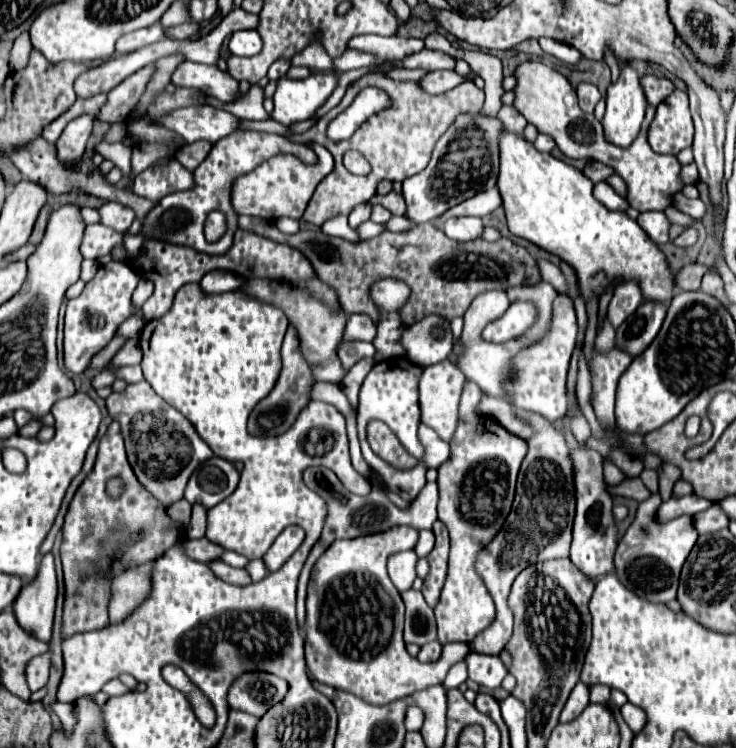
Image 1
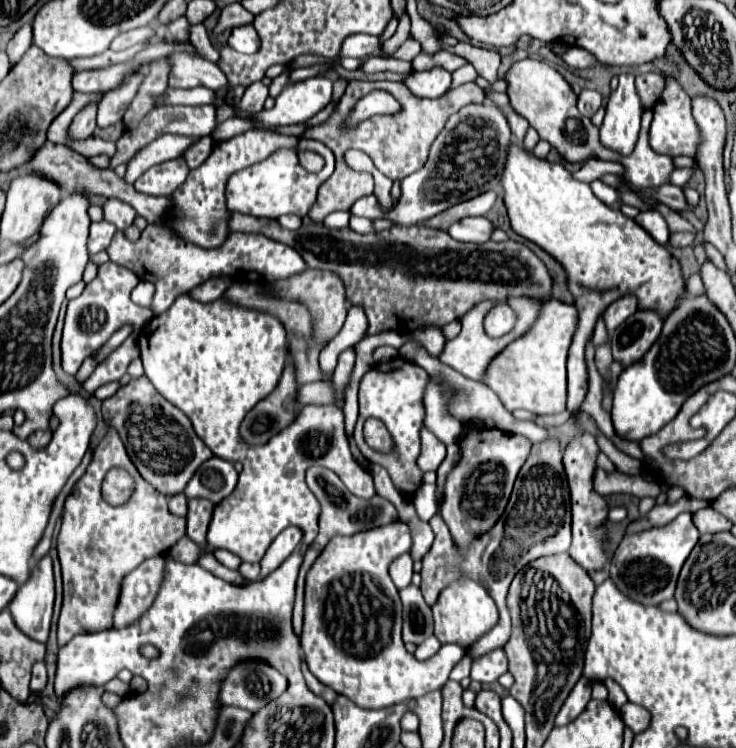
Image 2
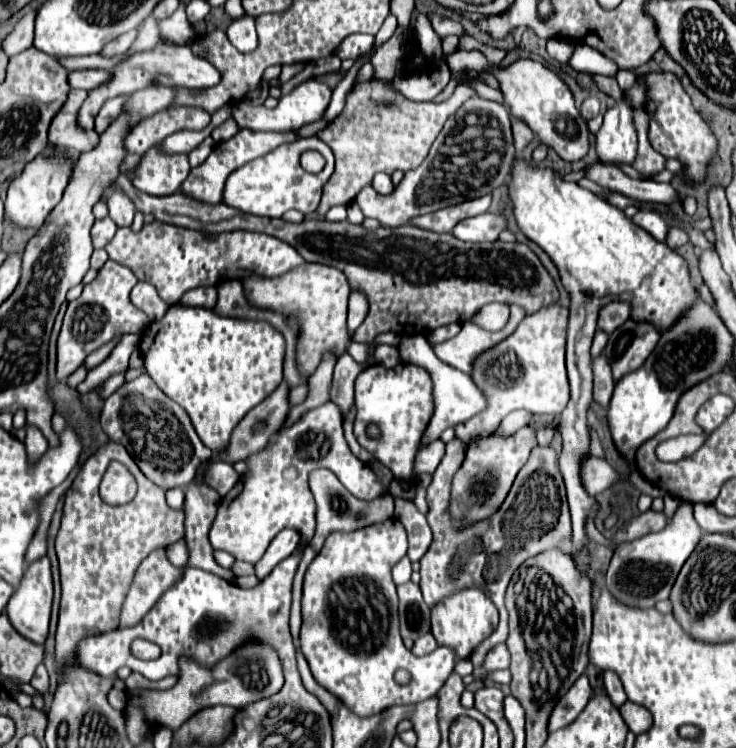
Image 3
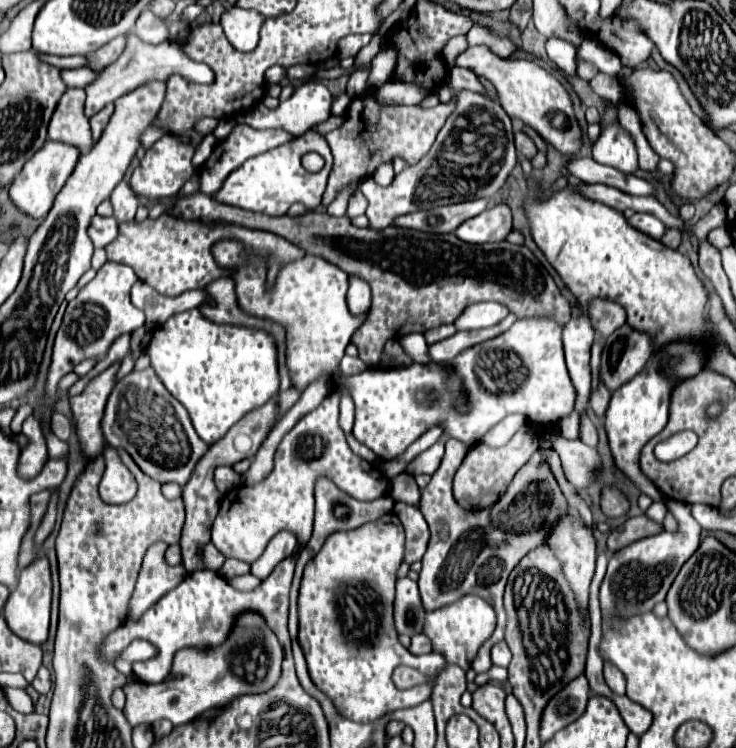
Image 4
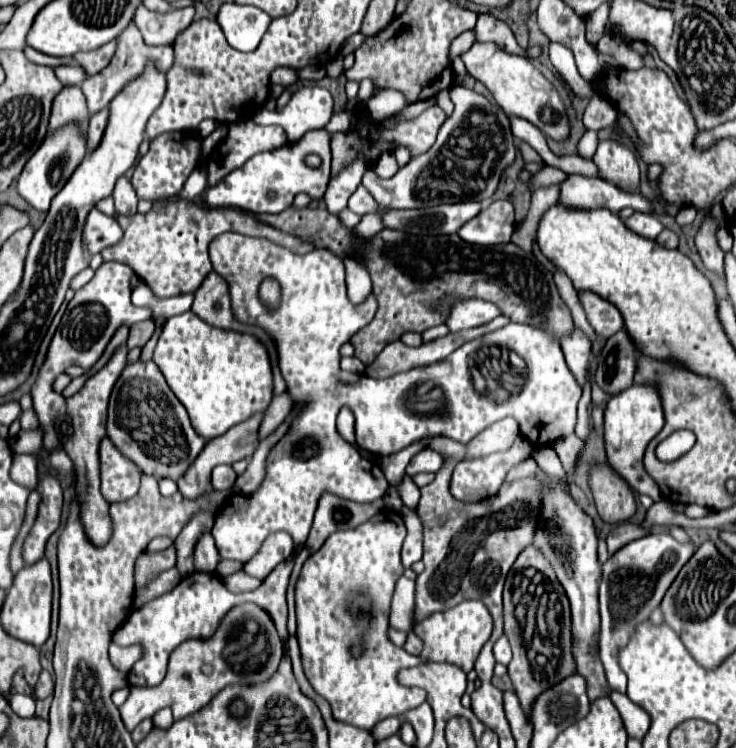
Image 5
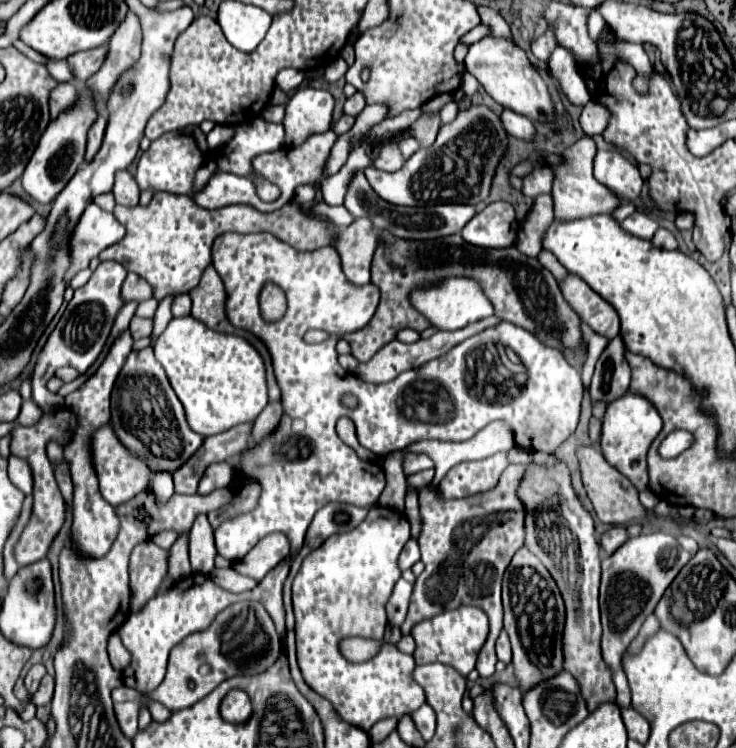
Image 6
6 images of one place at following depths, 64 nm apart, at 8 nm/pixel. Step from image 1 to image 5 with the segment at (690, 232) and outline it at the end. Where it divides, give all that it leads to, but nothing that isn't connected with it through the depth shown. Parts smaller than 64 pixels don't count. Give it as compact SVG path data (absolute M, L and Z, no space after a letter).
M666 228L658 234L656 242L658 242L660 246L664 246L664 248L678 248L678 236L676 236L674 232L666 230Z

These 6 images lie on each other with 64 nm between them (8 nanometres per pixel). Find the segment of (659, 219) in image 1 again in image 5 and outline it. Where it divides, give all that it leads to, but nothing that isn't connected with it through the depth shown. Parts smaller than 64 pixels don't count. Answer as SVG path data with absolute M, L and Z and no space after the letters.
M634 212L624 224L632 232L640 234L642 238L650 238L650 240L654 240L662 232L662 228L664 228L652 214L644 214L644 212Z

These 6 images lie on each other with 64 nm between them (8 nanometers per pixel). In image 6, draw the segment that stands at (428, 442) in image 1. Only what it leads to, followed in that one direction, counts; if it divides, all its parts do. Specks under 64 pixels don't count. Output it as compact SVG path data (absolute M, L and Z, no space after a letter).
M404 454L404 460L402 460L402 468L404 468L404 474L416 474L420 470L426 470L426 468L432 468L432 460L426 456L426 454Z

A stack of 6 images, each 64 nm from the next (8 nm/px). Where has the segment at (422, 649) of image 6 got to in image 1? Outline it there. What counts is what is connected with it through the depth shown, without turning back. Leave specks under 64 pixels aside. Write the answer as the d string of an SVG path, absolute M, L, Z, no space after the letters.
M466 380L460 400L458 430L450 442L450 458L442 464L442 468L438 468L438 518L446 524L452 542L448 578L434 608L440 644L470 644L476 634L486 630L488 624L494 620L494 602L482 578L478 578L474 570L474 558L478 550L484 548L502 528L514 500L516 474L528 452L526 440L506 432L500 424L492 422L490 418L478 416L474 410L478 402L480 388L474 382Z

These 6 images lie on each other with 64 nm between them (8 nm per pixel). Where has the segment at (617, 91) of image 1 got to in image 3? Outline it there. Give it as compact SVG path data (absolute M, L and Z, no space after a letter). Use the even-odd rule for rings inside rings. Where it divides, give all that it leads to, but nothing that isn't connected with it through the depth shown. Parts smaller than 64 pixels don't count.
M619 69L616 74L616 80L620 84L620 88L626 90L626 88L630 88L635 84L636 74L632 70ZM624 96L616 102L614 108L610 108L604 116L604 124L600 132L596 134L596 152L598 160L604 164L632 164L636 158L636 130L632 124L632 106L630 100Z

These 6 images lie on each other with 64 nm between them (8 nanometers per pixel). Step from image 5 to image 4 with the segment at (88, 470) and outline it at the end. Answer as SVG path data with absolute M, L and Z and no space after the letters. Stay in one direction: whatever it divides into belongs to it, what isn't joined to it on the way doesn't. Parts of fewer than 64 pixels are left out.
M120 362L112 364L102 374L92 378L82 394L70 398L70 410L72 410L74 422L76 422L80 450L88 462L92 462L100 456L100 450L104 444L104 434L102 434L100 422L104 416L106 400L116 382L118 368L120 368Z

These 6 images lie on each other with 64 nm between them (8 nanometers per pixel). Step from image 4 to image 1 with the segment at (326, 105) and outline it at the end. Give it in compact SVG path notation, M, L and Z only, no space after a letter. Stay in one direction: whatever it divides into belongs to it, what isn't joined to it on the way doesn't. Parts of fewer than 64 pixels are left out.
M312 72L310 78L304 80L290 80L286 76L280 78L274 94L274 110L270 118L286 126L312 118L316 110L332 94L336 82L338 82L338 74L334 72L326 72L326 74Z

